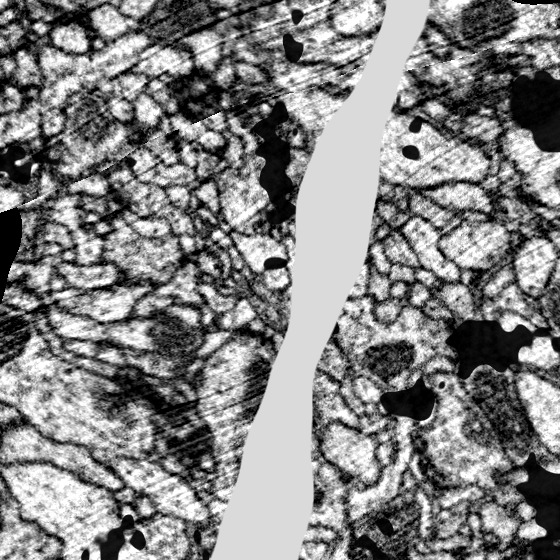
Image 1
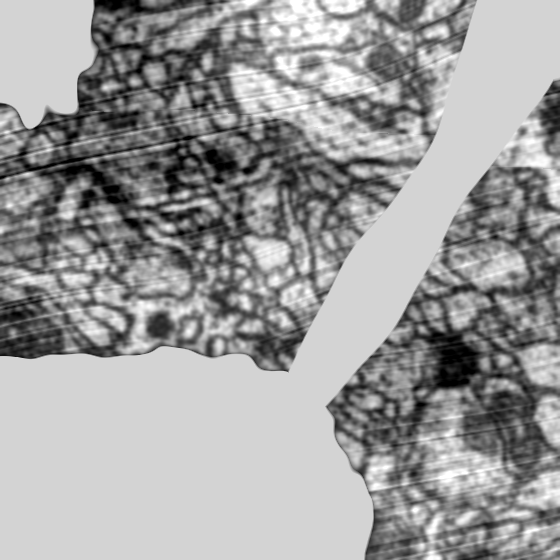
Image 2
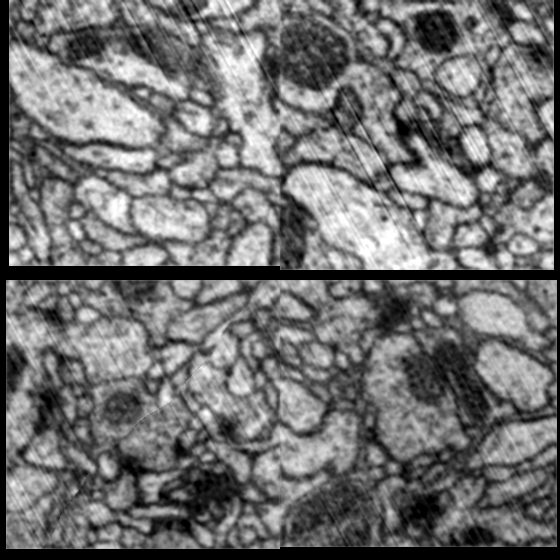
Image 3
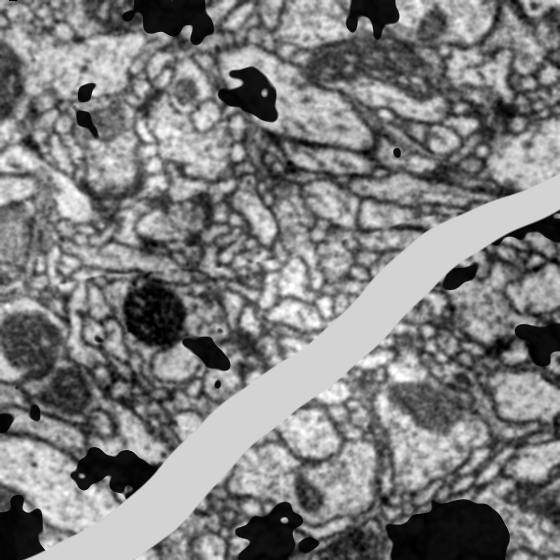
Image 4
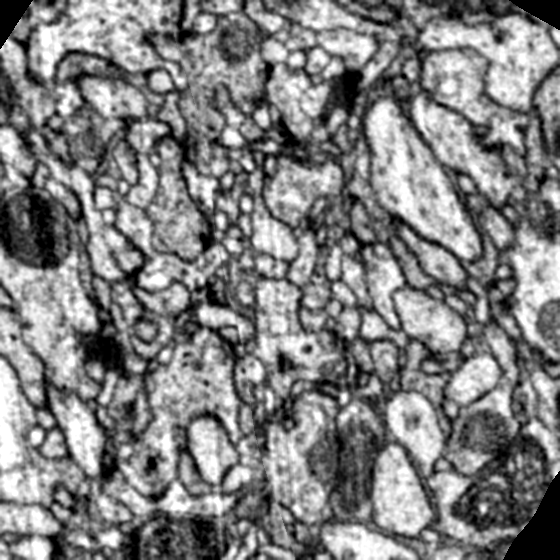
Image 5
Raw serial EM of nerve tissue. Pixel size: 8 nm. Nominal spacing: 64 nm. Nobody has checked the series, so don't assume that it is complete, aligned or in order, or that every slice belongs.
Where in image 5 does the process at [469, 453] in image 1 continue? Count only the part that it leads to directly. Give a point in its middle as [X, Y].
[297, 470]

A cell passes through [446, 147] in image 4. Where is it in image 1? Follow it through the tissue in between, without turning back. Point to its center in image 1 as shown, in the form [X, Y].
[487, 129]

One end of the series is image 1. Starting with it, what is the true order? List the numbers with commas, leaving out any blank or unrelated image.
1, 5, 2, 3, 4

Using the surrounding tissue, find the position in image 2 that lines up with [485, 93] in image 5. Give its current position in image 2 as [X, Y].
[332, 19]

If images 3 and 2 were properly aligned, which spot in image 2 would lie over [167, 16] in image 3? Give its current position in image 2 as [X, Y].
[389, 30]

